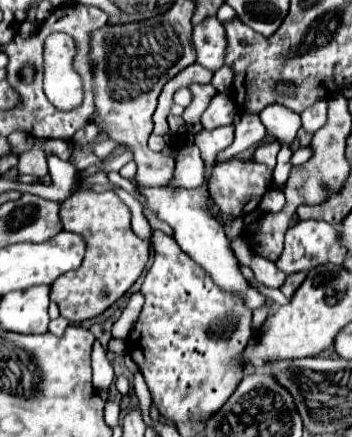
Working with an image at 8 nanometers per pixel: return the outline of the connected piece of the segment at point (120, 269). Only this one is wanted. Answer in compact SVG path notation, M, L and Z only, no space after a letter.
M78 192L62 204L62 224L68 232L86 236L86 256L78 270L62 274L50 292L50 300L58 304L60 314L70 322L82 322L102 314L114 304L142 274L150 256L150 242L140 240L130 226L130 210L116 194Z

